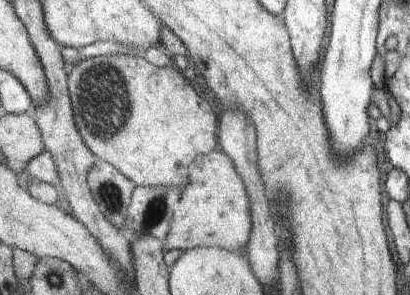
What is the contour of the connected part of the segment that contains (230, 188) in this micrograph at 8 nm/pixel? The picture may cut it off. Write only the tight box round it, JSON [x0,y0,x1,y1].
[163,148,254,252]

